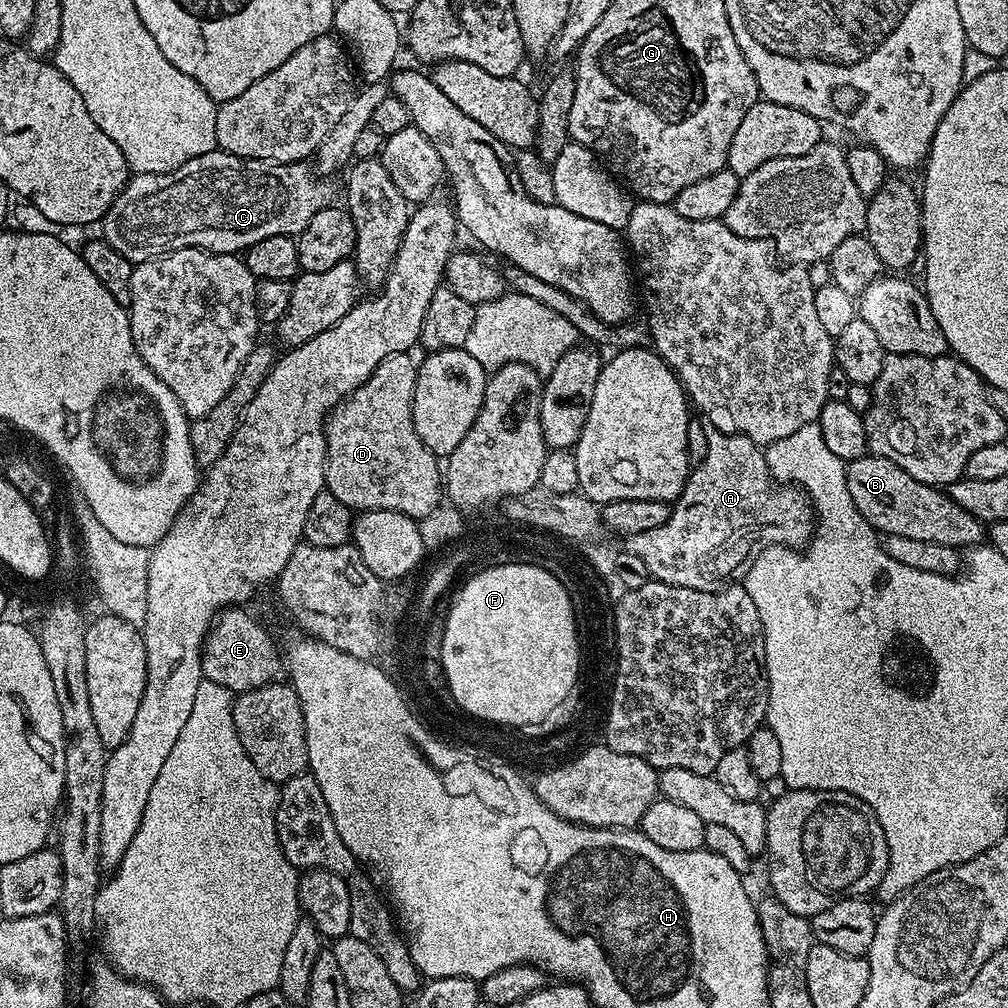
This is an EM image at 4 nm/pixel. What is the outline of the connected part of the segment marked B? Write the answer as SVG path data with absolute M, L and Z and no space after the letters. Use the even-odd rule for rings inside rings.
M869 454L857 460L847 461L846 490L850 490L850 498L854 498L854 506L858 506L858 514L862 514L865 522L872 525L877 533L902 538L918 538L921 542L938 542L938 546L950 546L961 550L967 550L971 544L979 545L981 543L979 540L985 539L986 528L980 519L962 510L958 502L948 497L947 491L910 478L910 474L906 474L902 466L890 462L890 458Z

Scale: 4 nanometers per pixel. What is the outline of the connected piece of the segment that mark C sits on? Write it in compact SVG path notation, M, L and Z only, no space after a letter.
M217 150L202 154L198 158L190 158L190 162L186 162L169 172L137 172L129 175L128 183L114 198L110 210L106 210L102 221L102 227L104 227L102 238L107 244L114 246L114 250L118 250L118 254L122 254L122 258L131 260L133 265L140 264L144 260L152 260L155 256L165 256L167 252L177 252L183 248L200 248L204 252L240 254L249 248L253 248L258 242L262 242L262 238L274 238L275 236L291 236L295 238L308 225L310 218L314 218L314 214L318 214L318 210L327 208L333 203L332 188L324 181L327 179L321 178L312 168L311 170L308 169L308 166L304 162L277 164L263 160L246 160L242 156L235 156L229 152Z

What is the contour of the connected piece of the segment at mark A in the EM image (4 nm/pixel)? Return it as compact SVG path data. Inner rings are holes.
M708 426L706 458L702 458L702 462L689 471L688 480L680 491L680 497L671 505L666 522L662 522L662 526L654 526L654 530L627 537L626 550L630 554L638 554L638 558L646 562L646 570L651 579L687 588L694 582L702 582L702 591L710 592L710 570L714 568L716 572L716 568L728 566L728 558L736 556L738 552L750 552L754 544L746 542L746 536L754 530L754 526L762 526L764 522L780 524L794 520L814 520L812 500L808 493L794 484L781 484L772 479L761 445L745 436Z

